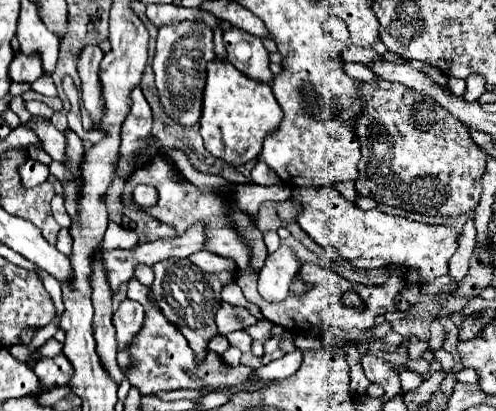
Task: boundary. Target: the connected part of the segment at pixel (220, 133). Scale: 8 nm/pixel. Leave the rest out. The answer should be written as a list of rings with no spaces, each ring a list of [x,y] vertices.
[[[213,59],[207,65],[207,83],[205,83],[205,91],[203,91],[203,113],[201,113],[201,135],[205,141],[205,149],[213,155],[213,157],[221,157],[223,161],[231,163],[233,167],[239,167],[251,159],[255,159],[261,153],[261,145],[263,145],[263,137],[273,131],[283,119],[283,111],[279,107],[279,103],[273,97],[273,91],[267,83],[249,79],[247,75],[243,75],[239,69],[235,69],[227,59]]]

